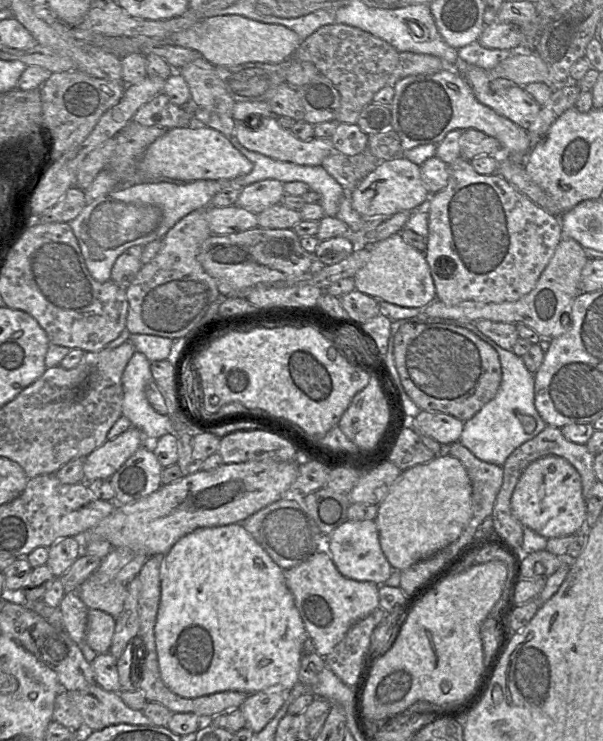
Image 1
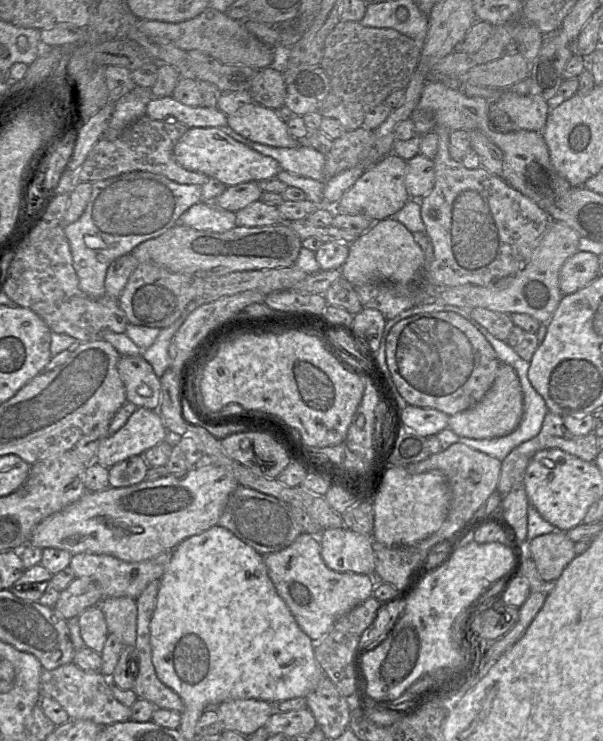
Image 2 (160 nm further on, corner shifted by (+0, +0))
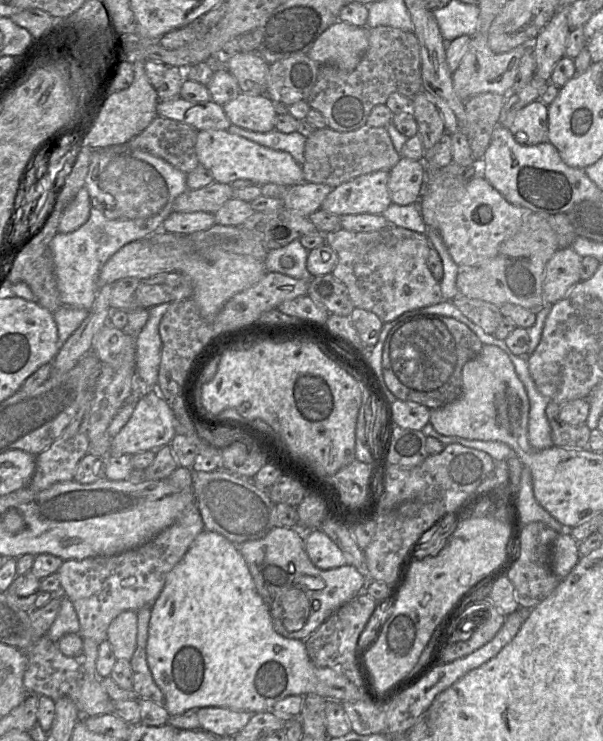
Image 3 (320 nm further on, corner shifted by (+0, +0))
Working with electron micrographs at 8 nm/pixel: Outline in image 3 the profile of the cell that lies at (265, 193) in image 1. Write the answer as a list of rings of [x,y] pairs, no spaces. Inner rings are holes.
[[[213,182],[197,190],[187,189],[173,203],[173,212],[207,212],[214,214],[232,198],[230,184]]]

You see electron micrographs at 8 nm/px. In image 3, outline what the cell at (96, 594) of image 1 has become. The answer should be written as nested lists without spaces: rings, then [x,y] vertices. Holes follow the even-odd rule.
[[[127,610],[110,623],[107,630],[107,640],[117,659],[131,660],[136,649],[137,622],[137,612]]]

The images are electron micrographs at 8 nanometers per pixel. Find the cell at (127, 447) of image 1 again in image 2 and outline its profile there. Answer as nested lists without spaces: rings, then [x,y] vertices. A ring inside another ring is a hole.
[[[139,407],[115,434],[101,442],[97,452],[97,463],[109,469],[129,457],[144,454],[148,449],[167,439],[169,432],[158,410]]]

